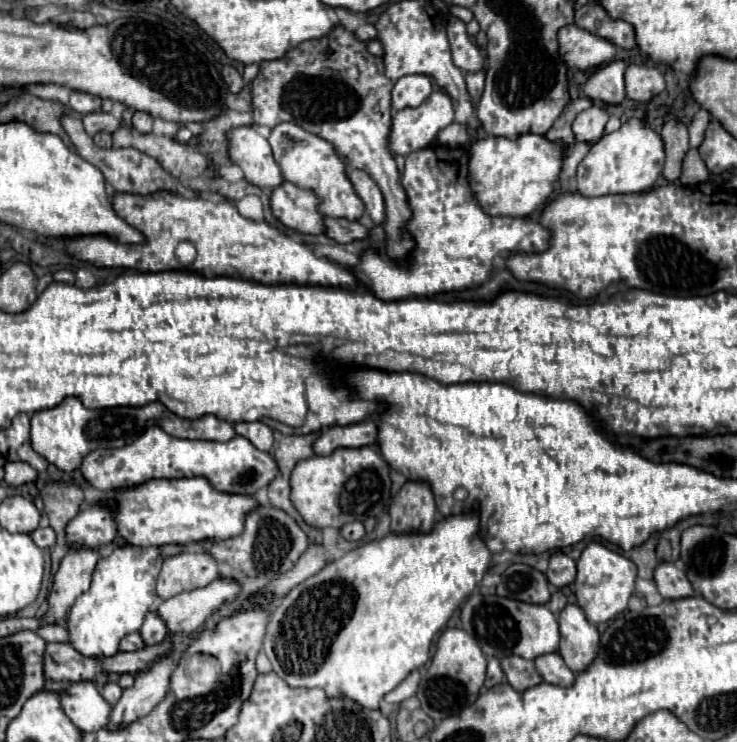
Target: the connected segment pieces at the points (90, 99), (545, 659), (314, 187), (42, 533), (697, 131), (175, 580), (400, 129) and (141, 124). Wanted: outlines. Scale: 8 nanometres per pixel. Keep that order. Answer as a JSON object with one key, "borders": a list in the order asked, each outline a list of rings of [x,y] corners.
{"borders":[[[[71,92],[69,108],[71,108],[75,114],[85,116],[85,114],[89,114],[89,112],[101,110],[101,98],[99,98],[99,96],[93,96],[93,94],[87,94],[87,92]]],[[[559,654],[539,656],[535,660],[535,666],[537,666],[539,674],[543,676],[543,680],[549,684],[569,688],[569,684],[573,684],[573,680],[575,680],[575,674],[565,666],[565,662],[561,660]]],[[[283,122],[283,124],[277,124],[271,130],[269,144],[271,144],[271,150],[273,150],[273,158],[277,160],[277,166],[281,168],[283,178],[301,186],[301,188],[315,192],[317,198],[321,200],[317,210],[323,216],[357,220],[363,214],[363,202],[355,194],[355,190],[353,190],[353,186],[351,186],[351,182],[345,174],[347,164],[343,162],[341,156],[335,154],[333,146],[329,142],[325,142],[323,138],[303,130],[297,124]]],[[[35,530],[31,534],[33,542],[39,546],[39,548],[49,548],[55,544],[55,532],[53,530]]],[[[703,108],[693,116],[693,120],[689,124],[689,138],[691,138],[691,146],[693,148],[697,148],[701,144],[709,120],[711,120],[711,114],[707,110],[703,110]]],[[[181,552],[163,562],[161,574],[157,578],[157,596],[167,600],[181,592],[191,592],[193,588],[203,588],[209,580],[219,574],[217,562],[209,554]]],[[[437,90],[417,108],[403,108],[395,112],[389,134],[389,150],[393,154],[411,154],[433,144],[437,132],[453,122],[453,100]]],[[[135,112],[133,114],[133,128],[137,132],[141,132],[141,134],[149,134],[151,132],[151,122],[153,122],[153,118],[147,112]]]]}

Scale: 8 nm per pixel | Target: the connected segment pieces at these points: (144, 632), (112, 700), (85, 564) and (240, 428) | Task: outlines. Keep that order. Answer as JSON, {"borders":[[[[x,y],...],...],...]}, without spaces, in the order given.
{"borders":[[[[149,612],[143,626],[141,626],[141,630],[139,630],[139,634],[141,634],[145,646],[153,646],[153,644],[161,644],[161,640],[165,640],[167,628],[153,612]]],[[[107,682],[101,694],[103,694],[103,698],[105,698],[109,704],[117,704],[117,700],[119,700],[121,694],[123,694],[123,688],[121,688],[117,682]]],[[[91,548],[69,550],[61,560],[59,570],[53,578],[53,588],[47,598],[47,612],[41,616],[45,624],[59,624],[67,618],[69,608],[75,604],[79,594],[85,594],[91,584],[91,576],[95,570],[101,552]]],[[[239,422],[235,424],[235,432],[243,438],[247,438],[255,448],[263,452],[271,452],[273,446],[273,432],[263,422]]]]}

